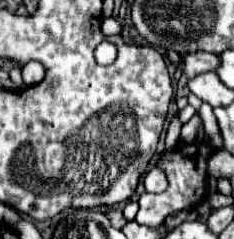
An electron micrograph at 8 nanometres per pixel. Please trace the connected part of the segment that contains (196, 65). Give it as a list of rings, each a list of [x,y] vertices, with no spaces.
[[[190,52],[184,56],[184,62],[182,62],[182,72],[192,78],[192,76],[198,76],[202,72],[208,72],[208,70],[214,70],[218,66],[218,56],[216,54],[210,54],[210,52]]]

